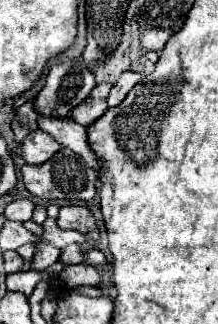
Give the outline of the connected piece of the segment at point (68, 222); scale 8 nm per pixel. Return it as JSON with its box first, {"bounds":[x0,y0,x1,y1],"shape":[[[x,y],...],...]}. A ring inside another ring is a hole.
{"bounds":[57,206,99,240],"shape":[[[63,206],[59,210],[57,226],[63,230],[77,230],[91,240],[99,240],[99,230],[95,224],[95,216],[87,206]]]}

